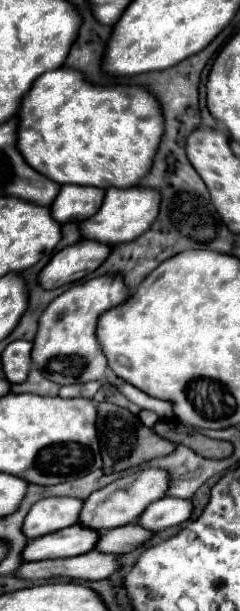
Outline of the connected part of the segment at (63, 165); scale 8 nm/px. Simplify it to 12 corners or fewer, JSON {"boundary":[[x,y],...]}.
{"boundary":[[42,74],[18,150],[58,184],[136,186],[162,138],[148,86]]}

